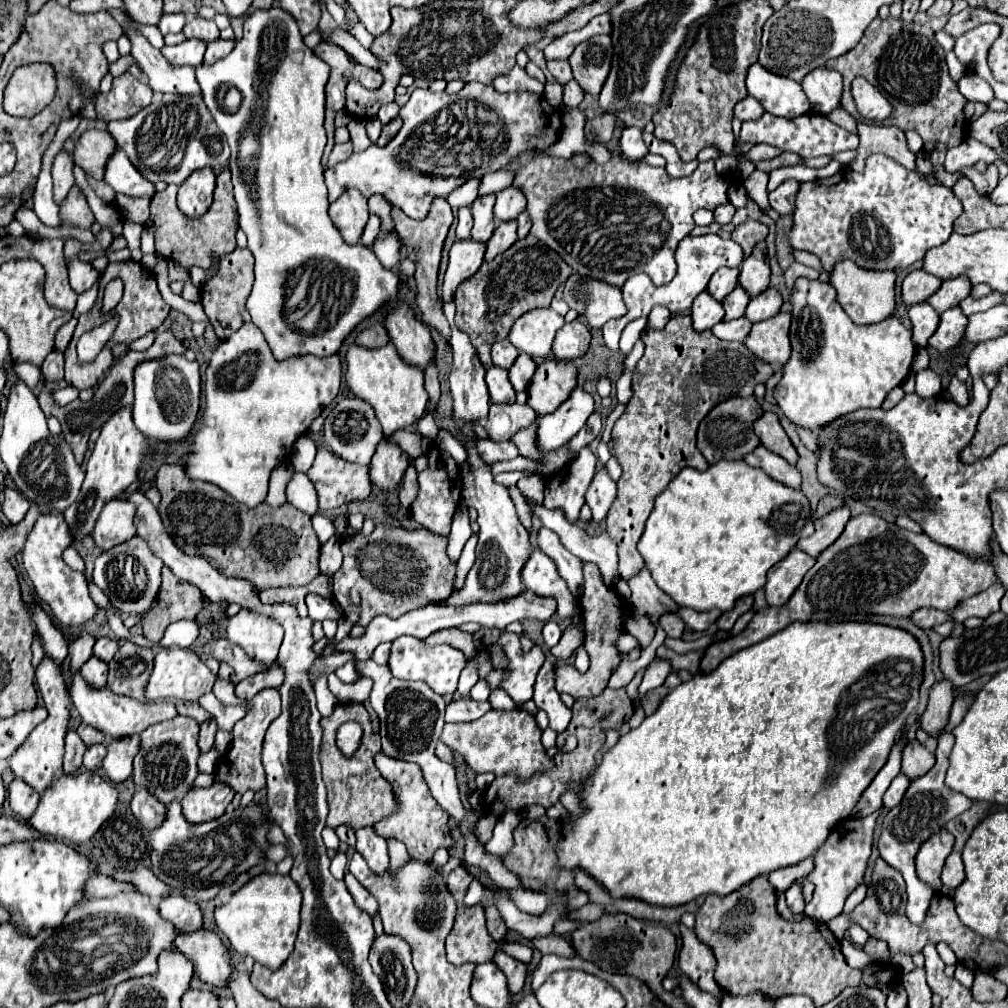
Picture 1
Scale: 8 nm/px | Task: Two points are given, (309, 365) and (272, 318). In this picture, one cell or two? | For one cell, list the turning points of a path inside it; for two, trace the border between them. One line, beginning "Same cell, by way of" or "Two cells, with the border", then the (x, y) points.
Two cells, with the border (251, 322), (262, 330), (264, 339), (268, 342), (276, 361), (285, 361), (290, 357), (301, 357), (304, 355), (315, 355), (322, 358), (337, 354)

